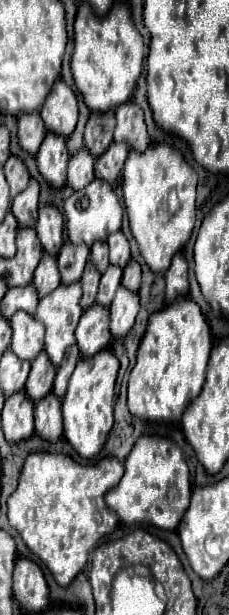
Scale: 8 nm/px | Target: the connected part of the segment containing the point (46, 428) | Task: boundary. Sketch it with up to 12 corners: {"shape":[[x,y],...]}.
{"shape":[[50,392],[34,406],[36,434],[62,438],[60,400]]}

